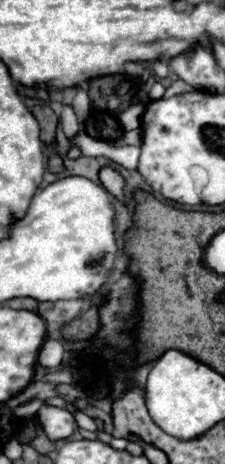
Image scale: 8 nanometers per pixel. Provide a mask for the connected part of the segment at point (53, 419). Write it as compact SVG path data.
M42 406L40 412L38 412L38 418L40 418L42 426L44 426L46 436L48 436L52 442L66 440L66 438L70 438L70 436L76 432L74 416L72 416L72 412L68 412L68 410L54 408L54 406Z

